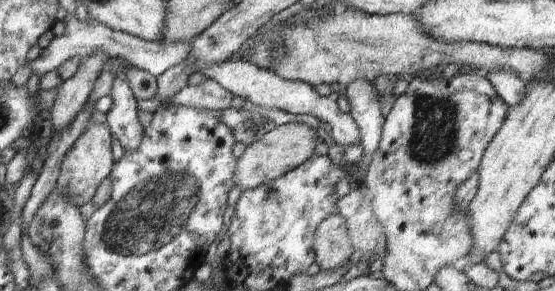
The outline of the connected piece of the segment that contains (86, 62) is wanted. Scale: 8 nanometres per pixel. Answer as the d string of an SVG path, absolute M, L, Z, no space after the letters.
M103 51L84 56L73 77L62 82L57 94L54 95L55 101L51 108L53 136L68 127L75 115L88 102L93 84L99 78L108 58Z

